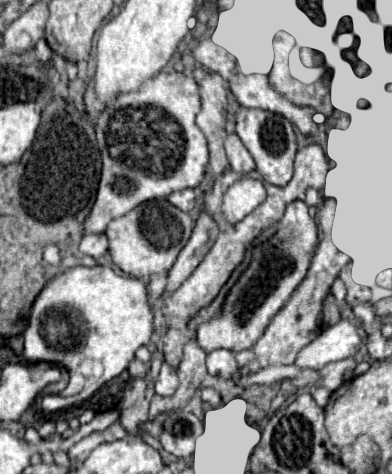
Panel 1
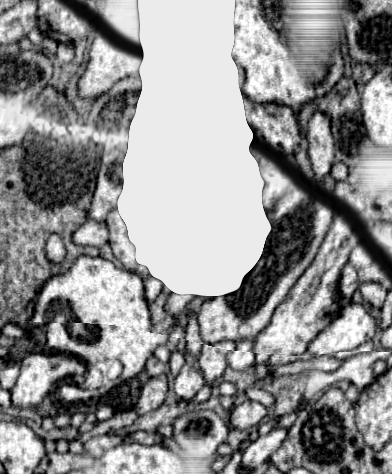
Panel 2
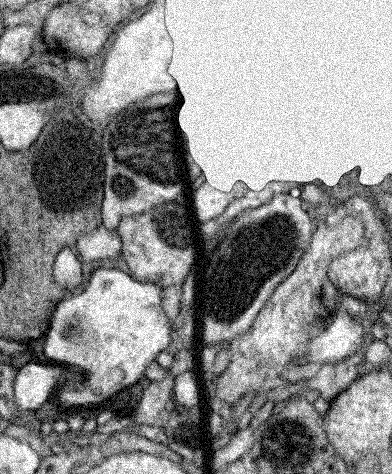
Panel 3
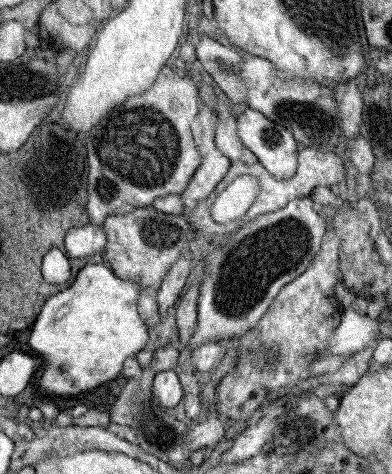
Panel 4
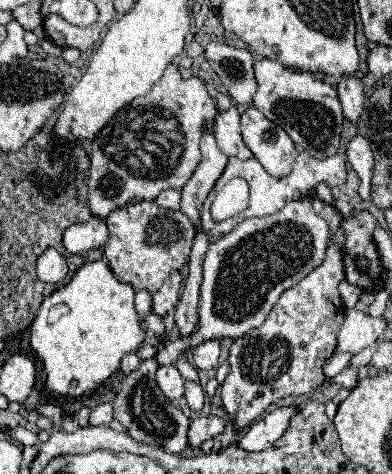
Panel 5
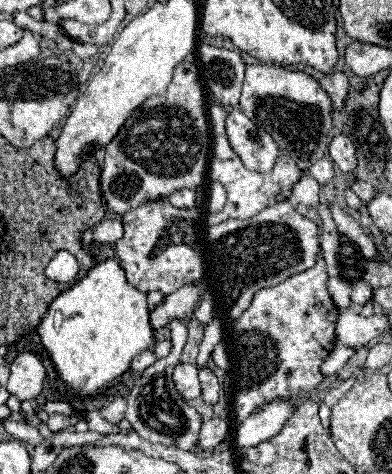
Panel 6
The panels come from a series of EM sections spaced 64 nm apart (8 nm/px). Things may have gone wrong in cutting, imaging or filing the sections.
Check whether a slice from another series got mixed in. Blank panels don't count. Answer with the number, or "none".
none

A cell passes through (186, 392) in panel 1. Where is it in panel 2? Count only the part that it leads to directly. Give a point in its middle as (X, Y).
(213, 361)

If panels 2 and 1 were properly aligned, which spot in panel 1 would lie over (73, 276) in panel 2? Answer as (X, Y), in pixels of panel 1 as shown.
(69, 287)

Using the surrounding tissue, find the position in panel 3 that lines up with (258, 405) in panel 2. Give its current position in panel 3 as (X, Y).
(218, 416)

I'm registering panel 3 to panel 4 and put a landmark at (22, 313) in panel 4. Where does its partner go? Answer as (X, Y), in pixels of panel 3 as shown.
(34, 321)

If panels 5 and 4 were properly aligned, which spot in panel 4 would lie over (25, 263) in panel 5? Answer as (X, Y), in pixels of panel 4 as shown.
(31, 265)

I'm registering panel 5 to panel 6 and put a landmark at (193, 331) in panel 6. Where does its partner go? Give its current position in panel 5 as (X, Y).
(173, 332)

